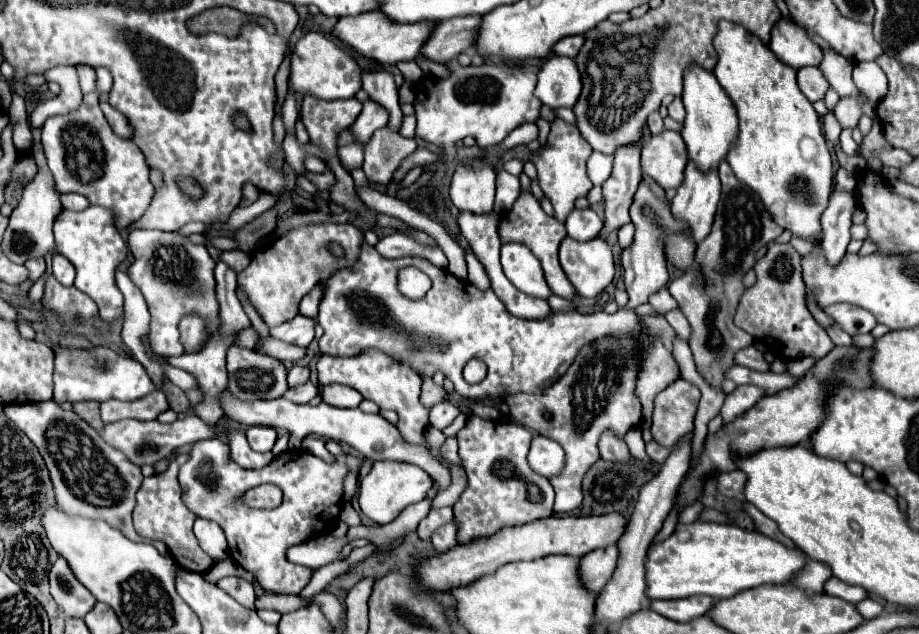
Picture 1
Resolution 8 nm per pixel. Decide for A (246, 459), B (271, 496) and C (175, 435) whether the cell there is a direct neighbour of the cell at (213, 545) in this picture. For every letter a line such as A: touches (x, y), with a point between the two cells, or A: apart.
A: apart
B: apart
C: apart

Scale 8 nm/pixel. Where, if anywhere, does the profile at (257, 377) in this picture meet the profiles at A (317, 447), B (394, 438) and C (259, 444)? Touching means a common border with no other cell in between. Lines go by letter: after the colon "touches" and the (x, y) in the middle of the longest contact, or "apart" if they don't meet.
A: apart
B: touches (249, 401)
C: apart

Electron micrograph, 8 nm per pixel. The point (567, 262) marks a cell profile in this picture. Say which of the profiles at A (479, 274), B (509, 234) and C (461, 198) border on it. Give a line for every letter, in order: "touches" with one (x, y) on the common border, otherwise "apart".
A: apart
B: touches (564, 271)
C: apart

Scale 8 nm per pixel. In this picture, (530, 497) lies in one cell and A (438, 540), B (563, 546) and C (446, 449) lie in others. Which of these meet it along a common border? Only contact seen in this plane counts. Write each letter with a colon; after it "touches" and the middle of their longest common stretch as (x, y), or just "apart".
A: touches (456, 531)
B: touches (502, 529)
C: touches (458, 451)

